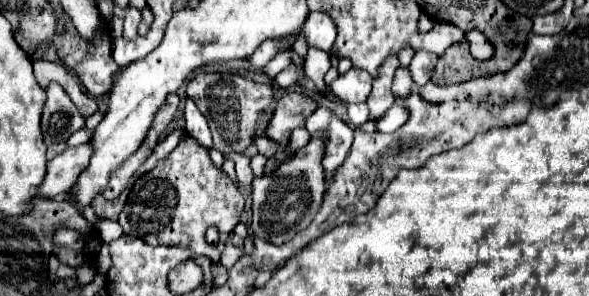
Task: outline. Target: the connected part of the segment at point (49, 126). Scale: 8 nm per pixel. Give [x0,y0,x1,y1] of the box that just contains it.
[41,82,85,146]

